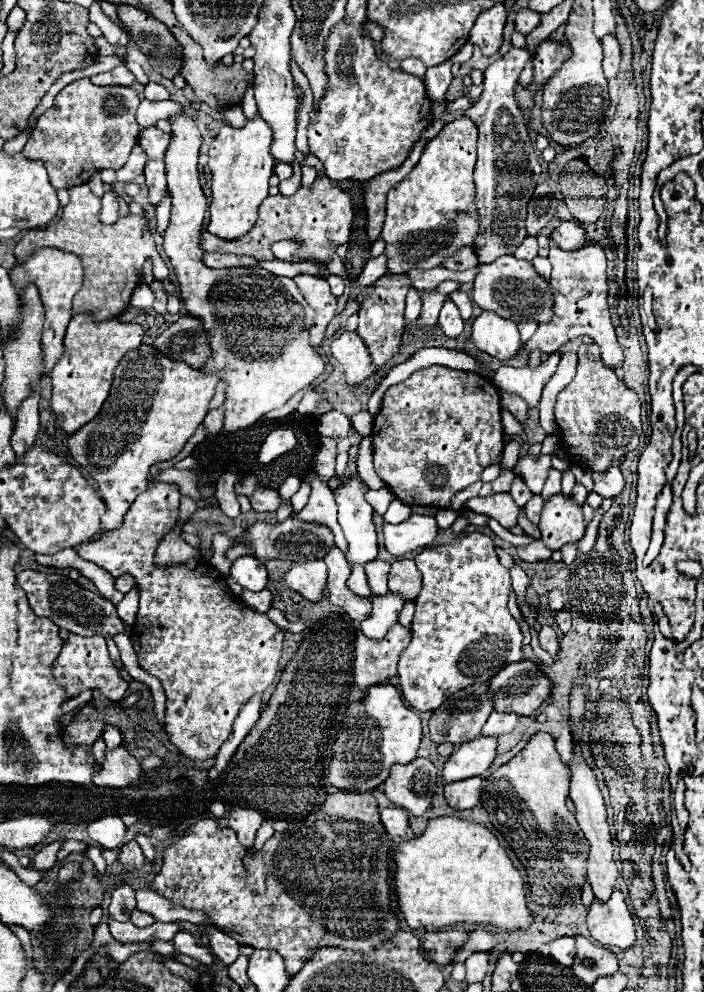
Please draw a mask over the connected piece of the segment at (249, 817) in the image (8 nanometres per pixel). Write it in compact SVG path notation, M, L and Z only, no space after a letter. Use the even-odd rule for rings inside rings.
M233 807L227 815L227 823L229 827L237 833L239 841L243 845L253 845L255 841L255 833L261 825L263 817L261 813L257 813L255 809L243 809L243 807Z

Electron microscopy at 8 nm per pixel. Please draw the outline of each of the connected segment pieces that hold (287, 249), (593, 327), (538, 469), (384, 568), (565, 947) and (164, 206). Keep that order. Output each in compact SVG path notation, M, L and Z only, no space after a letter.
M279 241L273 245L273 253L275 257L279 257L281 261L299 261L297 257L293 257L295 253L295 241Z
M587 243L573 251L549 251L547 257L553 265L551 293L553 293L553 319L537 327L537 333L523 345L525 351L539 349L545 355L557 351L561 345L571 341L573 335L587 335L601 347L601 359L605 365L615 369L623 361L615 329L607 305L607 275L605 275L605 251L599 243Z
M553 453L551 455L537 455L537 457L535 455L525 455L515 465L515 473L519 473L525 479L527 487L533 493L541 493L541 489L547 481L549 469L553 467L551 461L553 461Z
M371 561L365 565L365 573L369 579L369 589L371 589L371 597L387 593L387 575L389 575L389 563L387 561Z
M559 937L549 943L551 957L557 959L561 965L571 965L575 957L575 939L573 937Z
M165 195L163 199L161 199L161 203L155 207L155 217L157 217L157 231L163 235L163 231L165 231L165 227L169 225L169 211L171 211L171 203L169 203L169 199L167 199L169 195Z

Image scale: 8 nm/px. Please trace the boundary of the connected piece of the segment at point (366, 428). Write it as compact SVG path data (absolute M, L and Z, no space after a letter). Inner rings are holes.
M355 414L351 417L351 421L354 429L362 436L369 436L372 433L373 427L373 416L372 422L367 422L367 417L364 414Z

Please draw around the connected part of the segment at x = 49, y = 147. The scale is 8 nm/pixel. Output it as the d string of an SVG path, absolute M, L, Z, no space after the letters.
M87 77L69 83L55 97L55 105L43 113L29 135L23 155L45 163L49 181L55 189L69 189L87 183L101 169L119 169L137 143L139 125L135 111L139 95L133 87L97 87Z

